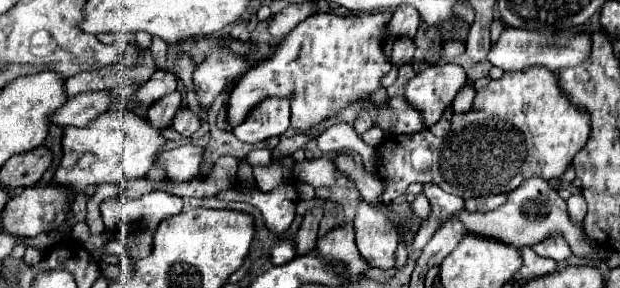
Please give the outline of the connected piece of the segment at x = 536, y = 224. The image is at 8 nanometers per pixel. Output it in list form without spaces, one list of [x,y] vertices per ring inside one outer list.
[[[539,177],[523,181],[523,185],[519,185],[515,191],[511,191],[507,201],[499,209],[493,209],[491,213],[467,213],[467,211],[463,211],[463,213],[455,214],[451,218],[453,217],[458,218],[463,223],[463,227],[469,235],[495,239],[499,243],[505,243],[505,245],[511,245],[517,249],[521,249],[525,245],[533,247],[539,241],[543,241],[545,237],[549,237],[551,233],[565,235],[565,239],[569,241],[569,245],[577,257],[585,257],[597,249],[597,245],[583,233],[583,227],[573,225],[573,221],[569,219],[567,201],[563,201],[559,197],[559,193],[547,181],[543,181]]]

